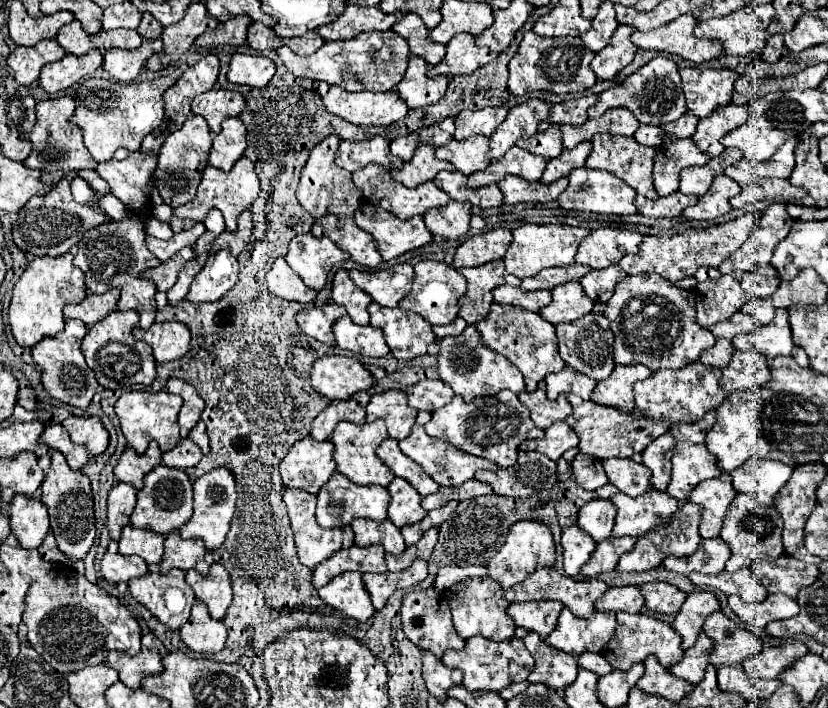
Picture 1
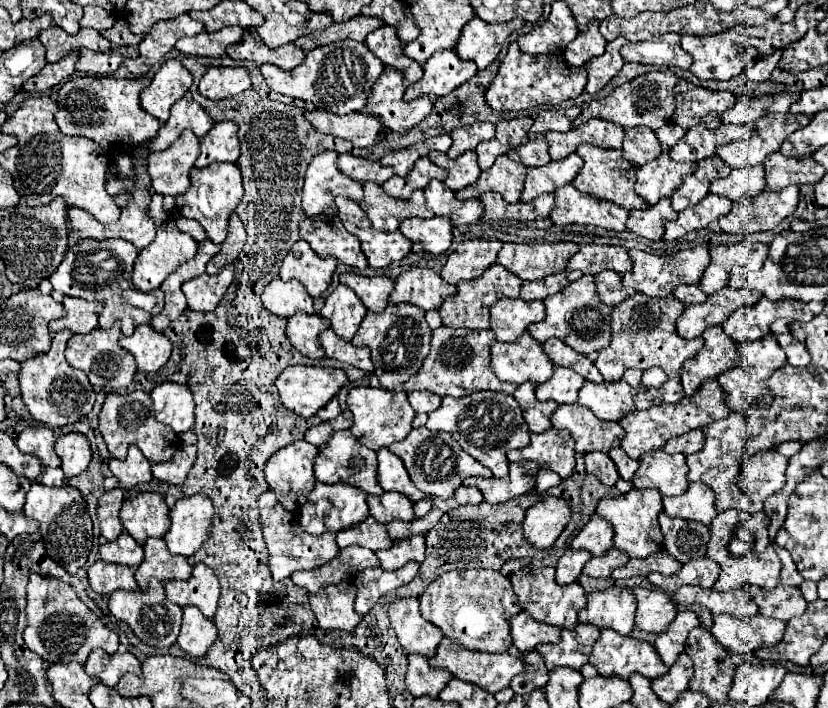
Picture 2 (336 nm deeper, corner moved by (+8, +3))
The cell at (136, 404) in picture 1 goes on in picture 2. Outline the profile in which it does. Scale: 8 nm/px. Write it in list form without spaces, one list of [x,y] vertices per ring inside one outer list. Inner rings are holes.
[[[142,390],[124,394],[124,396],[108,394],[106,402],[102,406],[102,412],[100,412],[100,432],[104,436],[104,442],[110,450],[110,454],[118,460],[126,458],[126,450],[130,444],[138,446],[150,462],[166,462],[168,458],[172,458],[176,448],[180,446],[180,438],[174,434],[174,430],[160,424],[154,418],[152,398],[150,398],[150,394],[146,394]]]

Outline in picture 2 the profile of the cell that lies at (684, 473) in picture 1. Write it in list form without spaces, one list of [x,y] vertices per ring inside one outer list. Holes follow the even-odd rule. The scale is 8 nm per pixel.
[[[652,450],[640,458],[640,468],[632,484],[634,488],[656,488],[662,496],[676,496],[688,488],[686,470],[684,454],[672,456],[662,450]]]

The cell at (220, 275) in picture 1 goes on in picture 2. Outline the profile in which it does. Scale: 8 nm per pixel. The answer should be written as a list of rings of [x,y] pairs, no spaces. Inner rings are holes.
[[[226,264],[220,274],[210,276],[202,274],[198,278],[190,278],[182,284],[182,292],[188,298],[188,308],[196,312],[210,312],[226,294],[228,286],[234,278],[234,264]]]

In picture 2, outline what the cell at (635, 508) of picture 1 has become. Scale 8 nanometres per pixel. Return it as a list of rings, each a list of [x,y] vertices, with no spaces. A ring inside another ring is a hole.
[[[632,488],[630,492],[618,498],[602,498],[596,508],[596,512],[614,526],[614,546],[626,552],[630,558],[646,558],[662,548],[662,530],[658,526],[660,510],[662,496],[656,490],[638,490],[638,488]]]

